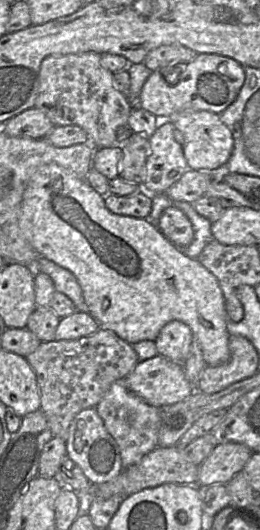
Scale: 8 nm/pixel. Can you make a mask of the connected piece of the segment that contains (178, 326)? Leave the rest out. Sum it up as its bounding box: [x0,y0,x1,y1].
[154,321,193,365]

